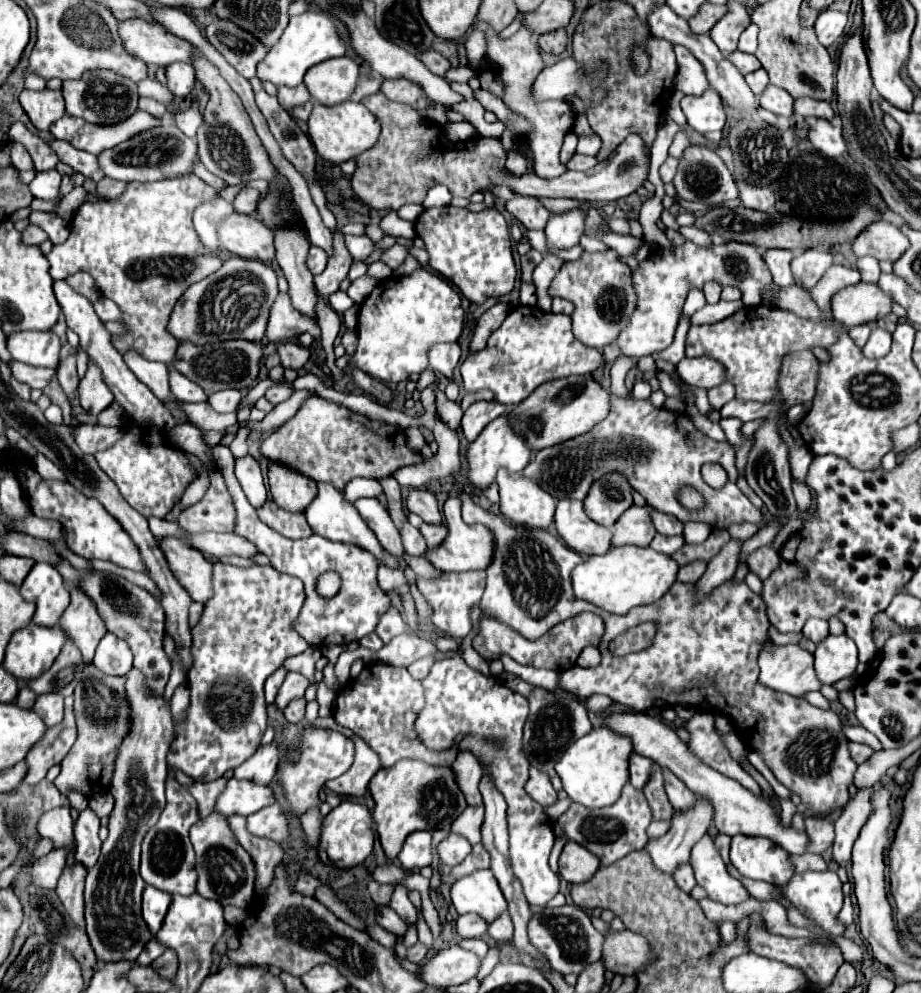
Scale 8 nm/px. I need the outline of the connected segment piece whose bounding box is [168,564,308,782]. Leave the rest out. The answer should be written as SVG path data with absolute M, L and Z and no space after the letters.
M230 564L214 566L214 598L206 602L200 622L192 628L194 668L188 672L190 710L184 724L176 726L176 738L168 752L168 764L180 768L196 782L212 782L226 770L238 768L260 746L266 730L264 682L290 656L302 654L308 642L292 628L304 602L304 586L298 578L282 574L272 566L238 568Z

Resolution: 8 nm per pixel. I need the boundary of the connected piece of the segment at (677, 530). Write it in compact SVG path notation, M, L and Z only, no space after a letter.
M654 510L652 512L652 522L654 522L658 534L664 534L664 536L682 536L684 534L684 524L670 514Z

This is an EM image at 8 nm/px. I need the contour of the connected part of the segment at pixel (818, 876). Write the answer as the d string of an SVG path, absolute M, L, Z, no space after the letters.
M826 870L826 872L802 872L802 874L794 874L794 878L790 878L790 882L786 882L786 886L776 886L778 890L778 902L786 900L790 902L806 920L814 922L822 932L830 934L830 936L842 936L846 926L838 920L838 914L842 910L842 882L838 880L836 872Z

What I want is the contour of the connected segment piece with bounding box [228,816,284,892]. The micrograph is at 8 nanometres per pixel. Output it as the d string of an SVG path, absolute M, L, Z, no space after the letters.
M230 816L228 818L228 826L234 832L234 836L238 838L238 842L242 844L242 848L250 854L254 866L256 866L256 892L264 890L266 886L272 884L274 878L274 870L276 866L282 862L282 848L278 842L274 840L266 840L266 838L254 838L246 832L246 818L242 816Z

